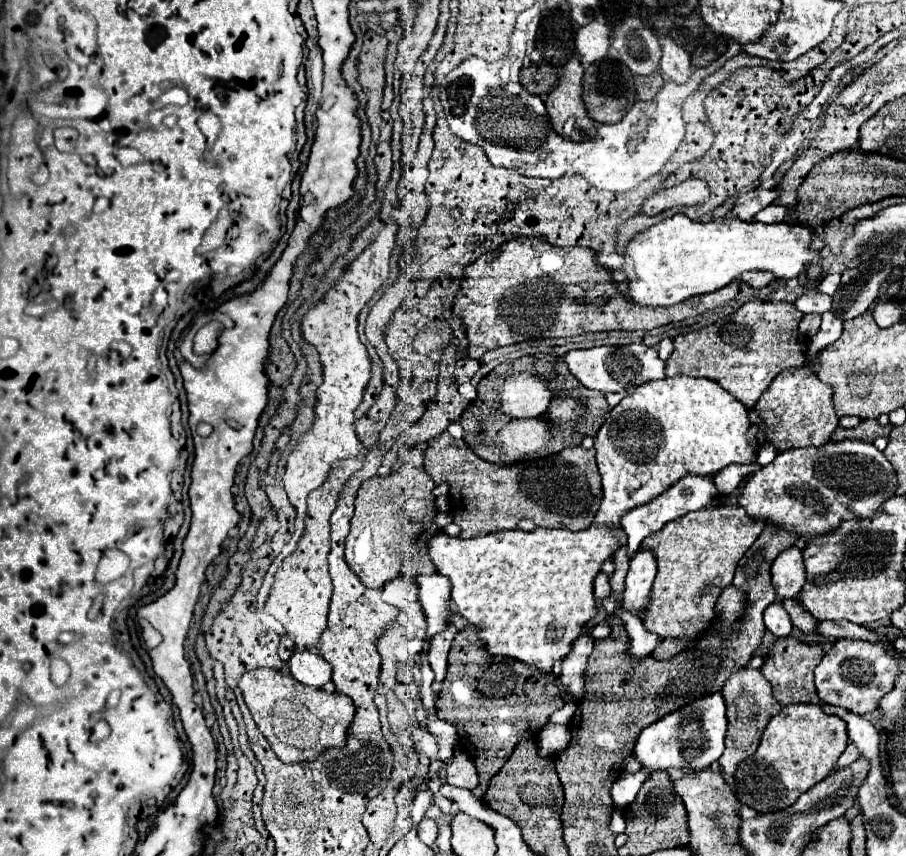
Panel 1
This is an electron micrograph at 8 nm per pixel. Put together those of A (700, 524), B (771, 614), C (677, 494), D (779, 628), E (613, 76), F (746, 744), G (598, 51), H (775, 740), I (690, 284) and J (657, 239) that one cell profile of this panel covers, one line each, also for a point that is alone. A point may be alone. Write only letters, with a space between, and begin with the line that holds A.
A
B D
C
E
F
G
H
I J

